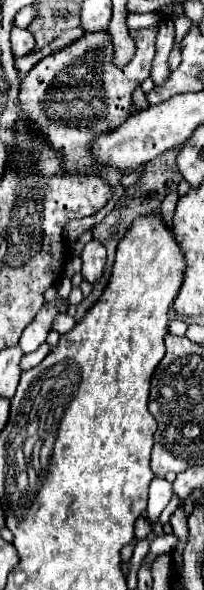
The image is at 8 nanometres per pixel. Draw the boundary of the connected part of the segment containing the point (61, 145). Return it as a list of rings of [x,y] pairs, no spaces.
[[[157,26],[129,30],[129,34],[135,40],[137,50],[135,56],[125,64],[125,68],[117,68],[113,64],[111,36],[107,32],[91,32],[75,40],[73,44],[51,52],[21,82],[21,108],[31,128],[35,128],[35,132],[49,140],[49,144],[67,158],[67,174],[93,175],[95,172],[104,172],[113,192],[111,200],[98,213],[89,218],[73,220],[69,224],[71,236],[81,236],[85,230],[101,222],[114,209],[125,192],[120,182],[123,176],[121,171],[97,164],[96,159],[90,157],[89,148],[97,136],[119,128],[131,116],[131,94],[137,86],[141,86],[143,80],[149,78],[155,54]]]

